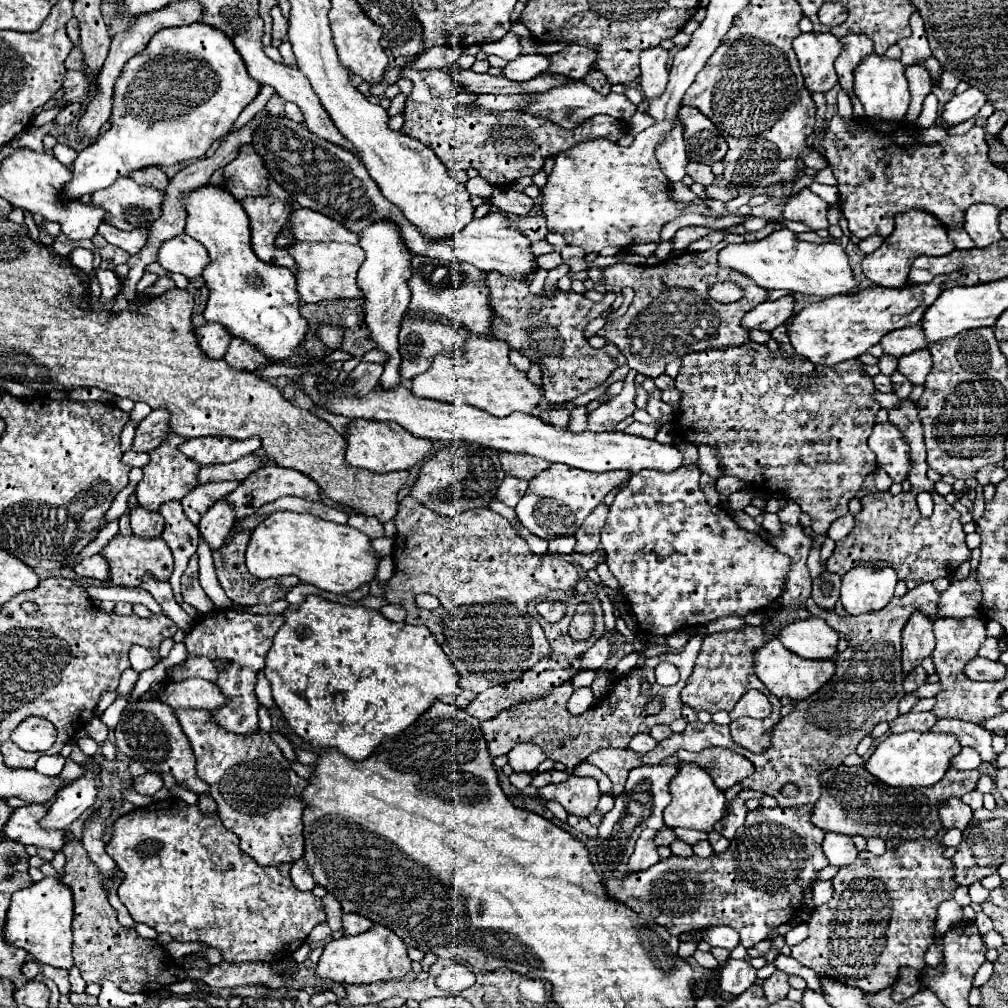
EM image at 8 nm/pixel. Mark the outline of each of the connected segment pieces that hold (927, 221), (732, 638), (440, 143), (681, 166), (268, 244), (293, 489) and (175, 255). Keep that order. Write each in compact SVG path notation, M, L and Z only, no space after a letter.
M912 209L902 215L896 215L896 227L894 227L892 235L888 235L884 239L884 243L874 253L864 257L862 269L864 269L864 275L880 287L904 287L910 265L916 257L920 257L920 255L946 255L954 249L956 247L948 239L948 229L936 217L932 217L926 211Z
M742 627L736 631L722 631L722 633L712 633L706 635L700 647L700 653L694 663L694 671L682 689L682 703L692 707L696 713L698 711L732 711L738 699L750 689L760 689L764 695L768 689L764 683L756 677L752 665L754 665L754 651L764 645L764 629L760 627Z
M406 69L404 77L414 83L412 93L406 99L404 109L404 135L428 145L436 157L446 165L448 171L452 169L478 169L480 177L484 177L494 187L508 187L516 179L524 175L536 175L548 157L556 157L558 153L564 153L564 149L572 149L572 145L578 145L580 141L604 137L612 143L618 143L618 139L624 135L624 123L616 121L616 117L608 115L596 115L576 129L562 129L548 119L532 117L528 113L518 111L502 111L502 113L484 113L484 111L468 111L458 109L458 121L456 123L444 123L444 127L436 127L436 131L430 129L430 89L456 89L452 83L450 73L444 71L416 71Z
M676 121L674 129L668 133L666 141L656 147L656 157L660 163L660 169L664 171L666 179L676 183L682 181L686 175L686 151L684 151L684 139L682 139L682 125Z
M276 181L272 183L272 191L268 197L246 197L242 199L242 205L250 217L250 231L252 231L252 249L258 255L258 259L262 259L264 263L272 263L272 265L280 265L290 269L292 273L296 273L296 263L292 261L292 255L286 249L276 247L276 237L280 235L280 231L284 229L294 205L292 201L288 201L288 193L284 193L284 189L280 189L280 185L276 185Z
M266 465L254 473L250 473L240 485L238 489L228 495L228 503L234 507L234 513L236 513L236 523L242 521L244 517L252 515L258 507L266 505L266 503L272 503L276 501L278 497L284 497L284 495L292 495L292 497L302 497L302 499L308 499L308 501L318 501L320 497L320 491L316 487L316 483L312 479L308 479L306 475L302 475L300 471L294 471L294 469L284 469L284 467L278 467L278 465Z
M186 233L176 235L158 249L158 263L170 271L188 279L198 279L208 265L208 251Z

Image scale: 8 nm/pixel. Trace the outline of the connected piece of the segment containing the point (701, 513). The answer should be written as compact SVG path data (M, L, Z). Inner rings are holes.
M696 465L680 467L680 469L672 471L672 473L660 473L660 471L648 471L648 469L646 469L646 471L640 471L640 473L634 473L634 475L630 477L628 485L626 485L624 489L618 491L618 495L616 495L612 507L610 507L610 513L608 513L608 517L606 517L606 525L602 527L602 547L606 549L606 565L608 565L608 569L612 571L612 575L618 579L620 593L626 597L626 601L628 601L628 605L630 605L630 611L632 611L632 615L636 617L638 625L640 625L640 627L652 627L652 635L668 635L668 633L670 633L670 631L668 631L670 627L674 627L674 631L684 629L684 627L688 627L688 625L690 625L690 627L704 627L704 625L708 625L710 621L714 621L714 619L718 619L718 617L726 617L726 615L750 615L750 613L754 613L754 611L762 611L762 609L766 609L772 601L776 601L776 599L780 597L780 593L782 593L782 589L784 589L784 583L786 583L786 575L788 575L788 567L790 567L790 559L788 559L786 555L782 555L778 549L774 549L772 545L768 545L760 535L750 533L750 531L738 527L738 525L734 523L734 519L730 517L730 513L724 511L724 507L722 507L722 511L720 511L720 507L712 507L712 505L708 505L706 499L704 499L704 493L702 493L700 487L698 487L698 479L700 479L700 469L698 469Z

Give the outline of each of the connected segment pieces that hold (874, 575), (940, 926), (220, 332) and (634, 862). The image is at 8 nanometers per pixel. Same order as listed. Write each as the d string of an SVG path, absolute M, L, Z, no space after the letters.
M854 567L842 577L840 601L848 615L880 611L894 597L896 583L898 577L890 567Z
M954 899L944 901L944 903L940 905L940 909L938 909L934 939L938 939L938 943L942 943L940 939L944 937L944 933L946 933L952 925L958 925L960 921L962 921L962 907L960 907Z
M206 323L204 327L196 329L196 339L204 353L212 359L224 359L224 353L230 345L230 335L222 325L216 323Z
M646 829L638 837L636 849L634 849L634 853L630 857L630 863L628 863L628 867L632 871L644 871L644 869L648 869L648 867L652 867L654 863L660 861L658 851L656 851L654 837L656 837L656 831L654 829Z

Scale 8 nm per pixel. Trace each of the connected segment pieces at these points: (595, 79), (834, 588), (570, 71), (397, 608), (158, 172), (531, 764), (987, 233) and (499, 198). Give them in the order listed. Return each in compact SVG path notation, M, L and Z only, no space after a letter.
M592 71L592 73L588 73L584 79L582 79L588 87L592 87L594 91L598 91L598 93L602 93L602 95L608 95L610 93L610 83L606 81L606 77L600 73L600 71Z
M824 571L812 585L812 599L822 609L834 609L834 593L840 593L840 577Z
M568 45L562 51L550 55L548 59L550 69L546 69L546 73L564 75L572 81L580 81L592 69L596 61L596 51L582 45Z
M392 603L380 607L380 613L390 621L404 621L406 617L406 609L402 605L392 605Z
M150 167L150 169L138 169L136 173L128 175L130 179L134 179L140 185L148 185L154 189L166 189L168 187L168 177L160 167Z
M520 743L508 753L508 763L514 773L534 773L544 759L546 755L534 743Z
M972 205L966 213L964 229L976 243L976 247L988 247L1002 239L998 229L998 215L1000 209L996 205Z
M496 189L492 197L492 205L512 215L528 215L534 209L534 201L530 197L512 189Z

